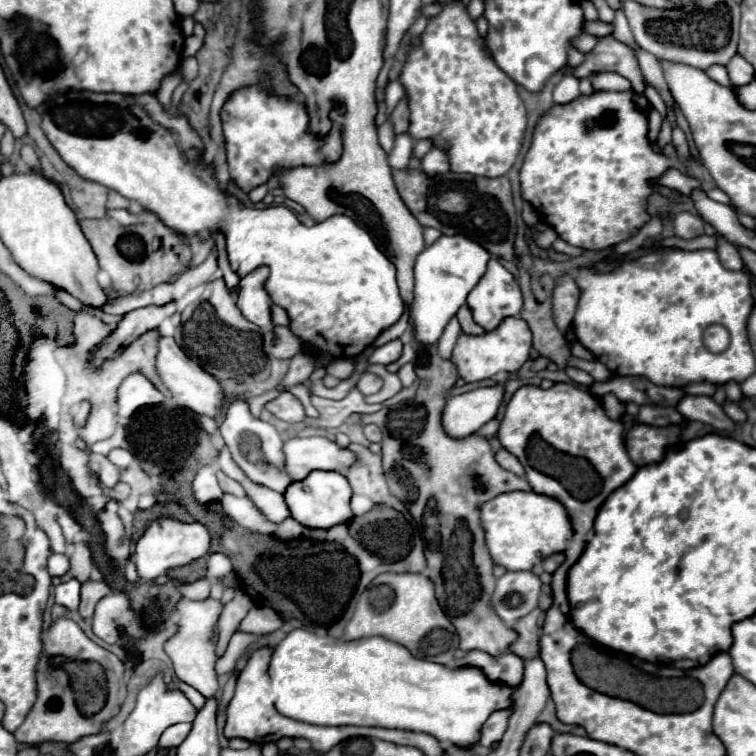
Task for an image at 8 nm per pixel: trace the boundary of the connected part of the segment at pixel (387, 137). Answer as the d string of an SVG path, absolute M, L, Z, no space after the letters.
M389 118L379 126L379 142L385 152L391 152L393 142L395 142L395 130L393 130L393 124Z

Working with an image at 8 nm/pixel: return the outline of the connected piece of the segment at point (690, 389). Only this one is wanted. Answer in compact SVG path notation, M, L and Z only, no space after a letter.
M689 384L683 388L689 396L713 396L717 392L715 384Z

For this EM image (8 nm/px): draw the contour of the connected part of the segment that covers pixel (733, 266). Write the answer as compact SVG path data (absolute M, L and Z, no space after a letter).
M719 238L717 244L719 244L719 246L717 246L717 254L719 254L721 264L723 264L725 268L729 268L729 270L743 270L743 260L741 260L741 256L739 256L737 246L731 244L731 242L727 242L725 238Z

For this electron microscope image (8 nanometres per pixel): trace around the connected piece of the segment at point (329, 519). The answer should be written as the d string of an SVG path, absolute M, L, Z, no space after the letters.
M325 470L309 472L309 476L305 480L291 482L285 492L285 502L291 510L291 516L307 528L325 528L327 530L335 524L349 522L353 518L349 500L351 500L351 486L349 486L347 478L341 476L339 472L325 472Z

